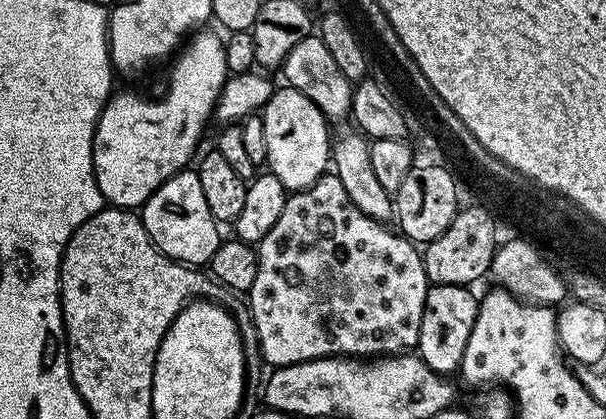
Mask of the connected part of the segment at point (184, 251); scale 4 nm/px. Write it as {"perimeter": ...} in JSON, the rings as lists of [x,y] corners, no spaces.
{"perimeter":[[[188,167],[156,188],[154,195],[150,195],[150,199],[142,207],[142,220],[152,242],[169,259],[179,261],[181,265],[207,266],[222,240],[221,226],[214,215],[210,215],[202,183],[195,171]]]}

